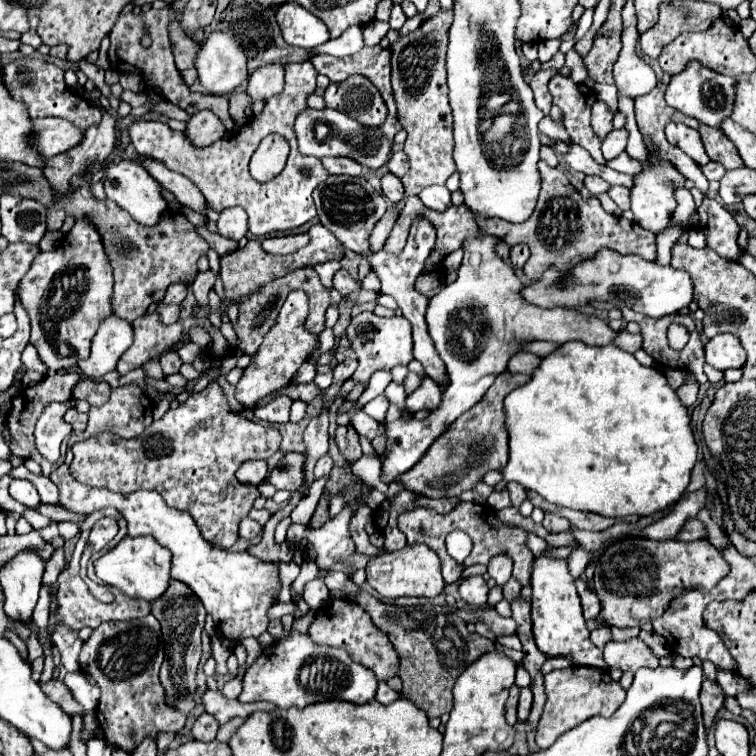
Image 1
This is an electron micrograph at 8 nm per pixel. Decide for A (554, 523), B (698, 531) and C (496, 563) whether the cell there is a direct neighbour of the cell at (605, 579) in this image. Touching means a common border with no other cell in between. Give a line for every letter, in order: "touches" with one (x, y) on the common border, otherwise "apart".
A: apart
B: touches (690, 541)
C: apart

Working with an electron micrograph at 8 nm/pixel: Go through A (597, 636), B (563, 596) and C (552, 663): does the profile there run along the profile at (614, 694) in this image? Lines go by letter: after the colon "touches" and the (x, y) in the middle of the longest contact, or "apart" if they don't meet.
A: apart
B: touches (582, 665)
C: touches (558, 668)

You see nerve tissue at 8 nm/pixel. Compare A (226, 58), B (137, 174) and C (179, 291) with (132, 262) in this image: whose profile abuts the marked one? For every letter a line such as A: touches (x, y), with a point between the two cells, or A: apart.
A: apart
B: touches (133, 217)
C: touches (170, 285)

